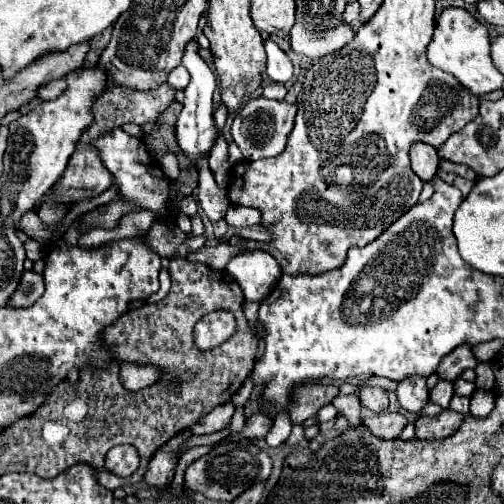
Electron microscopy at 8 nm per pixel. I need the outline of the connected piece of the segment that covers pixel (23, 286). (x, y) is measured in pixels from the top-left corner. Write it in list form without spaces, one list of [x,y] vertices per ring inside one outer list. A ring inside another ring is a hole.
[[[26,271],[22,275],[22,281],[16,289],[16,293],[12,295],[12,301],[8,303],[10,307],[30,307],[34,305],[44,293],[44,281],[42,275],[34,273],[34,271]]]

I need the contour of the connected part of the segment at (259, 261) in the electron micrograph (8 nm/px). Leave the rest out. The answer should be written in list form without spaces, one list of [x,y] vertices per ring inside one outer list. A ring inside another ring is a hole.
[[[246,251],[234,257],[226,265],[226,271],[242,287],[246,301],[256,303],[260,303],[270,295],[272,287],[276,287],[282,275],[282,269],[276,263],[276,259],[272,259],[272,255],[264,251]]]

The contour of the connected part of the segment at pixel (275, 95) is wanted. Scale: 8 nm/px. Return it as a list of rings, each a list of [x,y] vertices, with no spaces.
[[[270,83],[270,85],[264,85],[264,89],[262,89],[264,93],[264,97],[268,97],[268,99],[284,99],[284,95],[286,95],[286,87],[284,85],[280,85],[280,83]]]

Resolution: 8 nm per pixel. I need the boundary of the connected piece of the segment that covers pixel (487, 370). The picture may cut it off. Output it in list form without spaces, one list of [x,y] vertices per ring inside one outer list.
[[[480,363],[476,369],[476,389],[484,389],[484,391],[490,391],[494,387],[494,371],[488,363]]]

